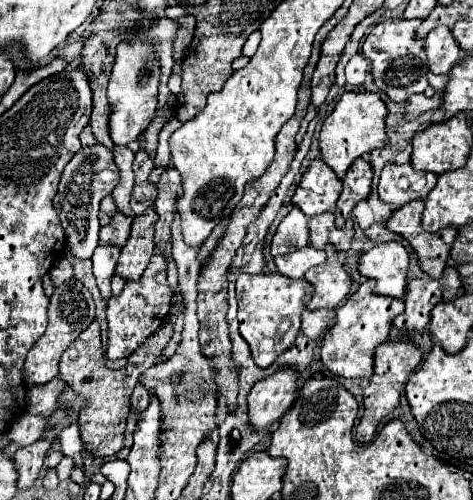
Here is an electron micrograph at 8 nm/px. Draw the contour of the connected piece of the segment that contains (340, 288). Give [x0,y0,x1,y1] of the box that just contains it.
[305,245,351,311]

